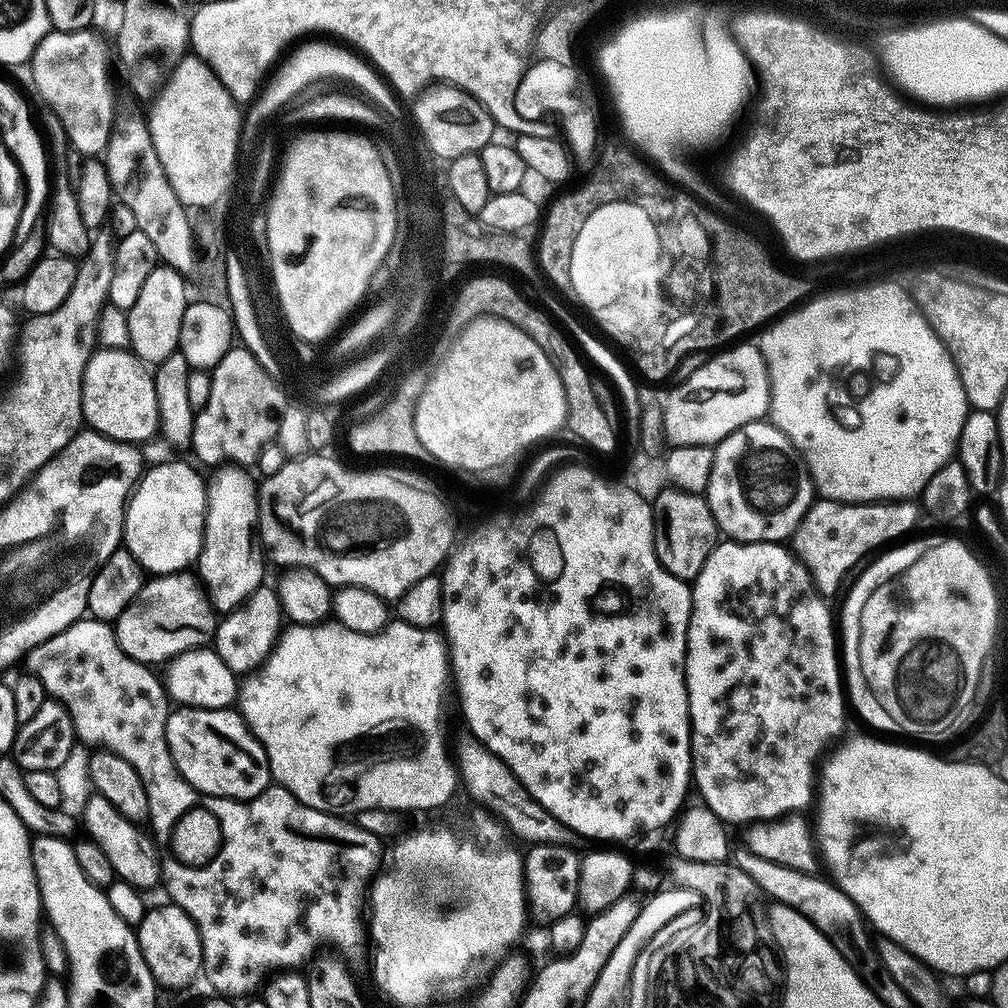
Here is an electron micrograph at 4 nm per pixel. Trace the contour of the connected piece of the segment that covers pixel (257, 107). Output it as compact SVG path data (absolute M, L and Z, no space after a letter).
M312 38L291 49L292 54L287 53L283 60L275 67L275 70L267 77L256 99L249 105L250 110L245 111L241 125L241 146L248 146L249 140L256 140L258 126L282 105L289 105L298 92L306 89L312 82L324 78L342 78L352 82L371 103L374 103L381 111L392 111L394 108L393 89L380 75L379 71L357 51L347 45L327 40L324 38Z

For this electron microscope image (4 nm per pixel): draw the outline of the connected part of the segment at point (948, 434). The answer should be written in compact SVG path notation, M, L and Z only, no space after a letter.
M899 282L890 283L892 284L872 284L869 288L852 288L849 292L832 292L829 296L820 296L817 300L810 301L809 304L801 303L799 306L785 312L783 316L771 321L771 323L759 333L759 336L761 336L760 340L758 339L758 347L768 367L768 411L770 413L771 423L775 424L778 430L782 430L782 434L786 434L786 438L796 447L797 452L800 453L801 460L803 460L805 466L808 467L808 472L812 476L815 491L819 493L823 499L836 500L839 504L908 502L913 498L919 497L930 478L933 478L938 470L942 470L942 468L957 455L960 446L962 426L966 422L966 418L970 411L968 399L962 390L962 382L960 381L958 370L956 369L956 363L952 361L952 355L946 350L946 346L938 338L938 334L933 330L928 317L925 316L916 305L913 293L909 291L905 285Z

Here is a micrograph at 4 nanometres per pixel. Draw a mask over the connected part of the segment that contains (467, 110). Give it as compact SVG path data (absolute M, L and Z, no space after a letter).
M432 86L415 97L416 124L428 143L428 148L444 162L462 154L479 153L480 149L493 143L494 121L484 107L469 92L455 86Z

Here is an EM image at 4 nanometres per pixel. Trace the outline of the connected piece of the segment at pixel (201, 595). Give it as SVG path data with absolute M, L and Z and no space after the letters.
M185 570L153 575L132 604L114 621L114 627L116 641L125 654L143 664L157 666L180 652L211 645L217 623L218 613L203 583Z

